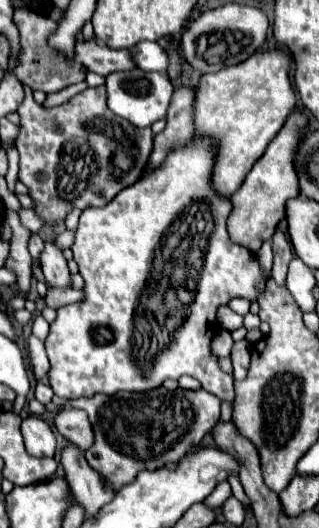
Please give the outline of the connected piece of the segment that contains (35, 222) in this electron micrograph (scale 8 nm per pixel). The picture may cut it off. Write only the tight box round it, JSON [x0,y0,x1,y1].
[18,209,44,231]

